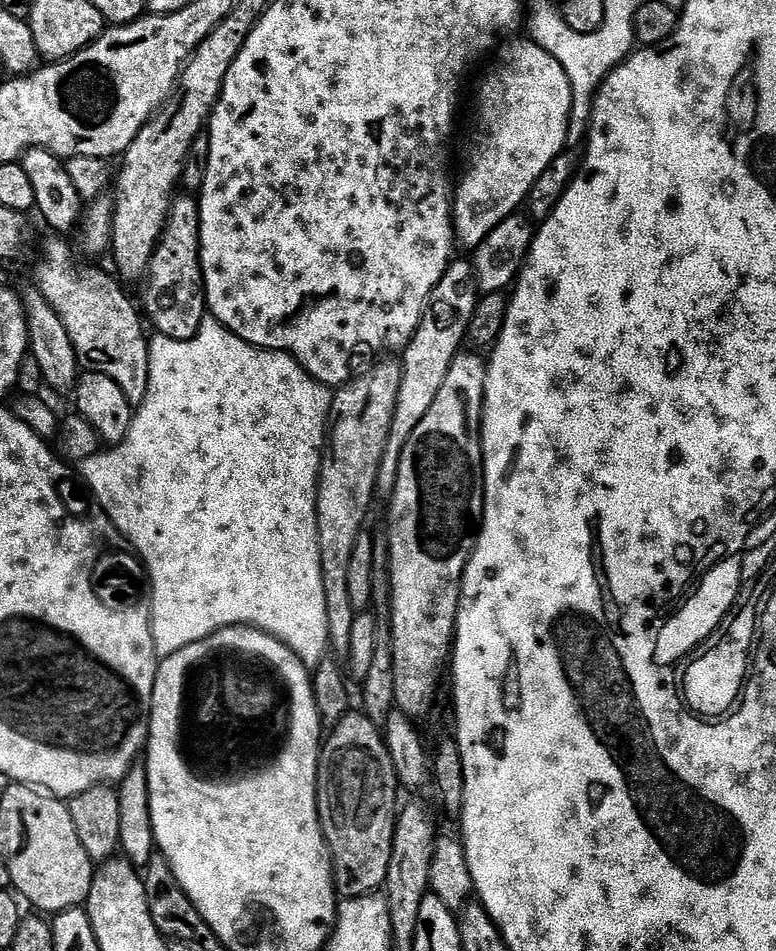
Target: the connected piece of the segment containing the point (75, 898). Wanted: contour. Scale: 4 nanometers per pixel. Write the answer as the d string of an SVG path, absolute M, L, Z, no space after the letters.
M24 848L11 857L8 869L12 875L15 891L21 897L24 895L36 907L33 909L44 914L57 914L83 905L87 901L88 892L92 889L94 861L84 848Z

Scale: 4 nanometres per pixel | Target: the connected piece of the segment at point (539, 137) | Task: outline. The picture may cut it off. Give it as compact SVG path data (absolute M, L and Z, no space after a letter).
M530 38L524 40L512 40L500 52L500 57L496 60L496 69L489 74L488 92L484 92L480 96L480 105L476 108L476 153L472 156L472 169L464 176L464 181L460 184L460 189L454 192L454 232L464 244L472 244L478 246L490 234L490 230L494 230L508 216L513 215L517 211L516 208L520 203L527 201L532 195L532 187L538 182L538 178L542 178L542 174L550 166L550 162L554 162L556 157L565 151L568 144L568 119L572 113L572 87L570 86L570 78L566 74L566 70L559 62L554 59L546 50L542 50L542 46L538 46Z

